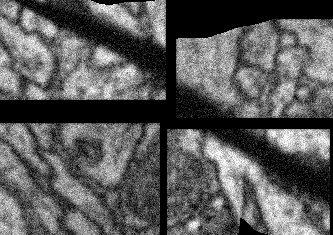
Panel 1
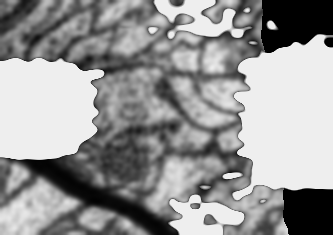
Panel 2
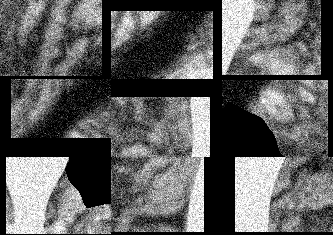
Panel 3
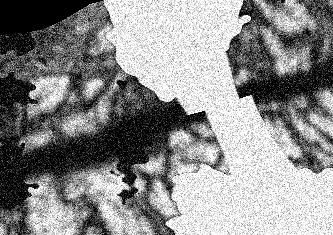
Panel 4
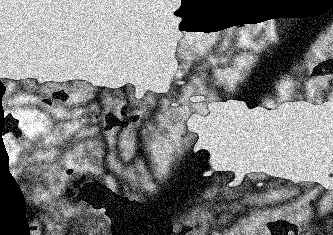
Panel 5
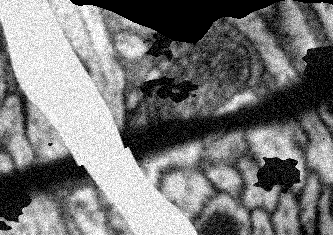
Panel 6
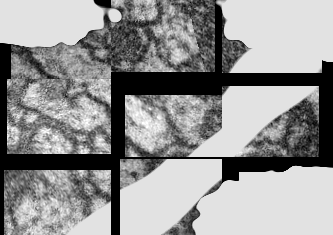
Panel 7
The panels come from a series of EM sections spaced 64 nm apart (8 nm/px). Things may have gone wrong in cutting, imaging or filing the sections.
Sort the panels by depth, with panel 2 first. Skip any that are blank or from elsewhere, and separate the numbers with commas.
2, 6, 1, 5, 3, 4, 7

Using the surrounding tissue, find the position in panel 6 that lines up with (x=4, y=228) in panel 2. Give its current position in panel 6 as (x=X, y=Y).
(x=77, y=16)

